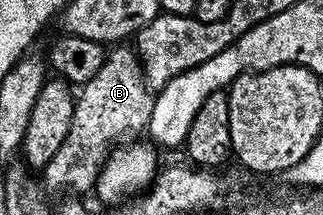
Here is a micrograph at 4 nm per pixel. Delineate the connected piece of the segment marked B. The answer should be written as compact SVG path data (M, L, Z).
M113 47L105 55L104 64L98 74L94 74L94 78L90 78L90 82L86 82L79 89L75 97L76 105L70 130L66 130L62 146L58 146L58 154L54 154L54 158L50 158L50 162L42 170L43 187L49 193L60 192L63 188L69 188L72 191L69 193L72 194L91 193L95 189L97 178L100 177L104 161L114 146L129 138L139 137L136 135L147 129L153 99L153 93L144 80L144 71L135 47Z

